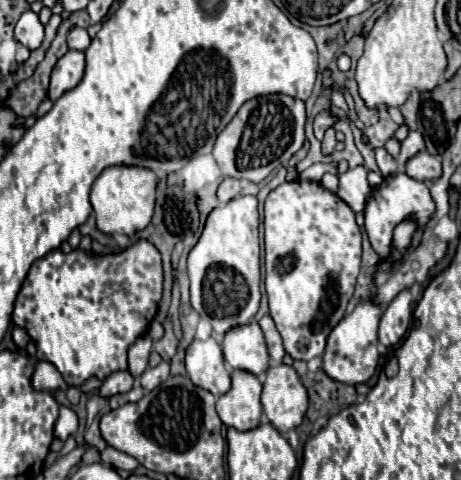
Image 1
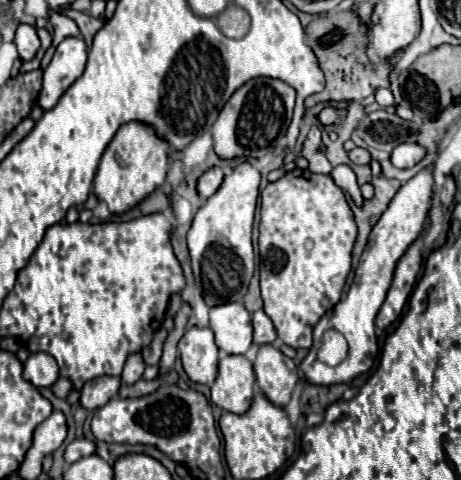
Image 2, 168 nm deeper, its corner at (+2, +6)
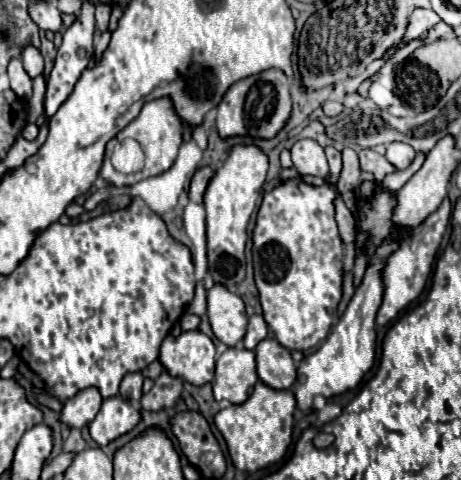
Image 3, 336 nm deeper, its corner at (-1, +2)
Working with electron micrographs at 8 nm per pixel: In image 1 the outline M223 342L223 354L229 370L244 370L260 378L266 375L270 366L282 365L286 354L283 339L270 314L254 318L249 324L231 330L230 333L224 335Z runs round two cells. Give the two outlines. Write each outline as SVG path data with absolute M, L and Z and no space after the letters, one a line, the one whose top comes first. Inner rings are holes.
M264 314L263 316L257 318L257 321L265 337L273 366L282 365L282 360L286 354L286 351L283 346L281 334L279 334L276 328L275 321L273 321L270 314Z
M257 318L224 335L223 354L229 370L244 370L263 378L273 366Z

